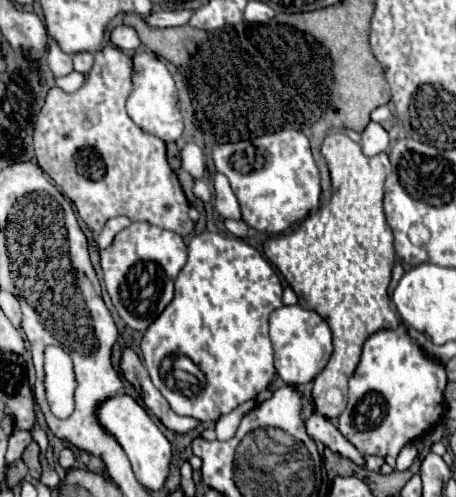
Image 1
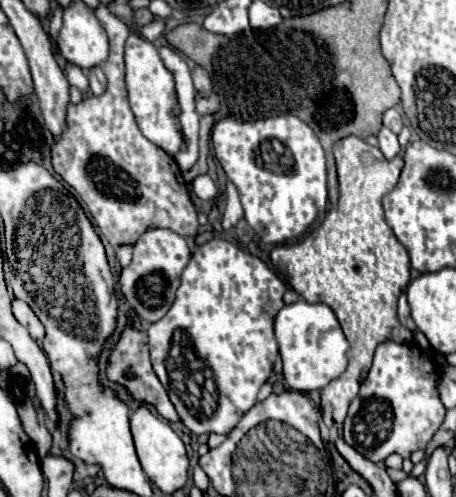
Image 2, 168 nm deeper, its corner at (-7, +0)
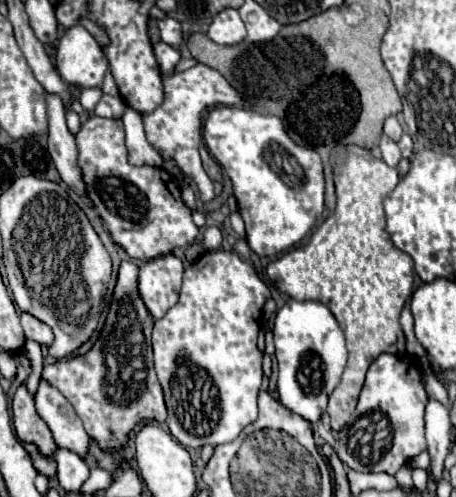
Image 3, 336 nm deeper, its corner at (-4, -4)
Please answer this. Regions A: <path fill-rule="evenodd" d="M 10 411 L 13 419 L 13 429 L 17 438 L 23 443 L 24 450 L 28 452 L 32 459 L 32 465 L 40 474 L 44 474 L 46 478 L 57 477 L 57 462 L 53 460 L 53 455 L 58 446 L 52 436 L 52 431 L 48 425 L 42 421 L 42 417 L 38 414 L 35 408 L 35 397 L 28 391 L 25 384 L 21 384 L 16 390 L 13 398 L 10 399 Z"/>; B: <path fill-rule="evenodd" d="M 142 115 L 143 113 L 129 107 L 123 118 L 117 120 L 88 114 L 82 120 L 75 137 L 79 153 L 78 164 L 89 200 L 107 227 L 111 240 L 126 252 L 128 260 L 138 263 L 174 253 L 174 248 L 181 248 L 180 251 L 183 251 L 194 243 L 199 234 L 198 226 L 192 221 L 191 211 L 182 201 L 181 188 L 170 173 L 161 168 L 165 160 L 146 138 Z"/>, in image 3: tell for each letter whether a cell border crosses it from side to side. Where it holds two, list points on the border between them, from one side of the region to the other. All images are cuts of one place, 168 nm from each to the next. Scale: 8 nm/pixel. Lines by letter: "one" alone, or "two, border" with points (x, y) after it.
A: two, border (23, 443), (32, 443), (41, 455), (52, 457)
B: two, border (122, 119), (127, 160), (136, 166), (151, 165), (160, 168)

